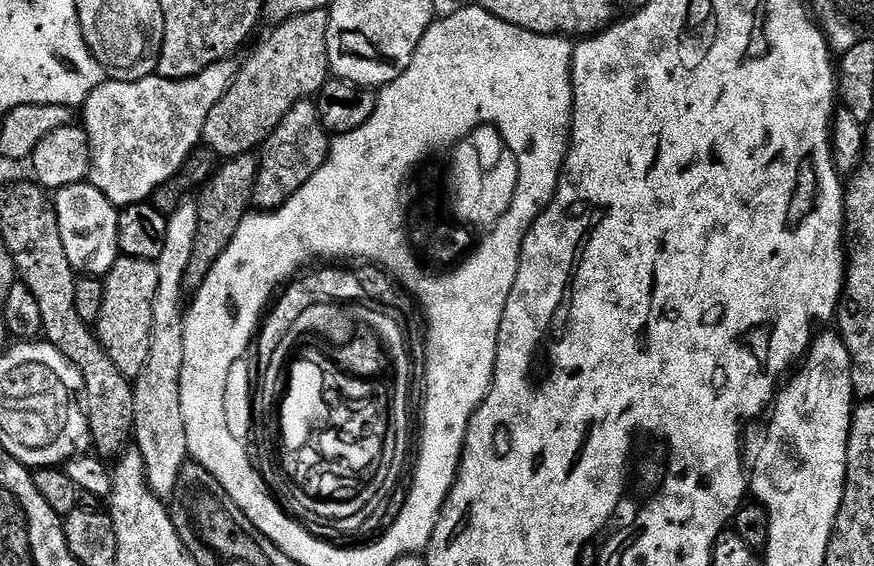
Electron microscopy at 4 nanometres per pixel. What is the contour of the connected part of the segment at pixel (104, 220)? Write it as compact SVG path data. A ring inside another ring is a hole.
M81 182L61 188L55 193L56 224L60 227L60 248L63 259L77 273L107 277L122 253L120 250L120 212L98 189Z

